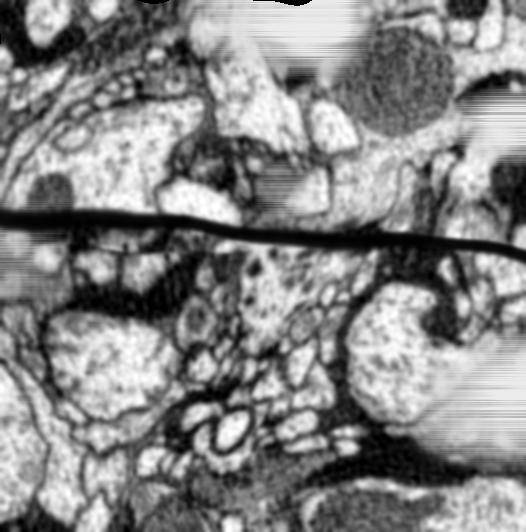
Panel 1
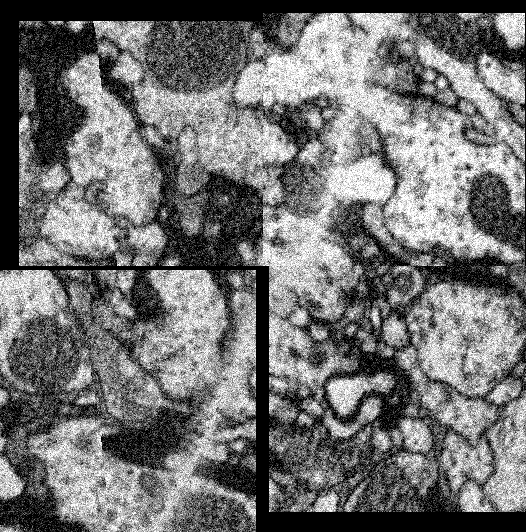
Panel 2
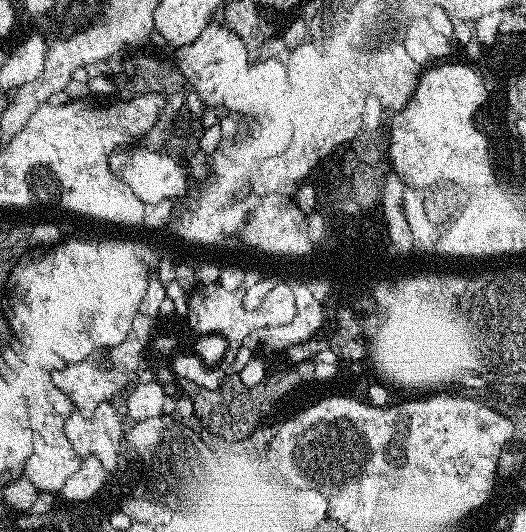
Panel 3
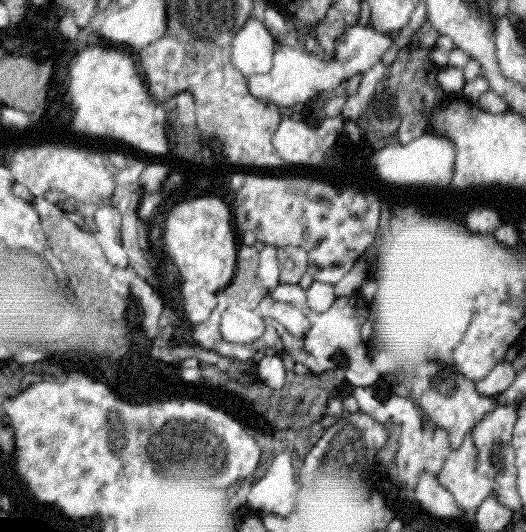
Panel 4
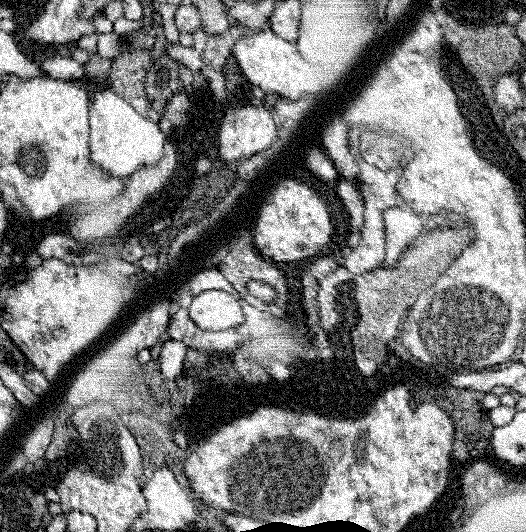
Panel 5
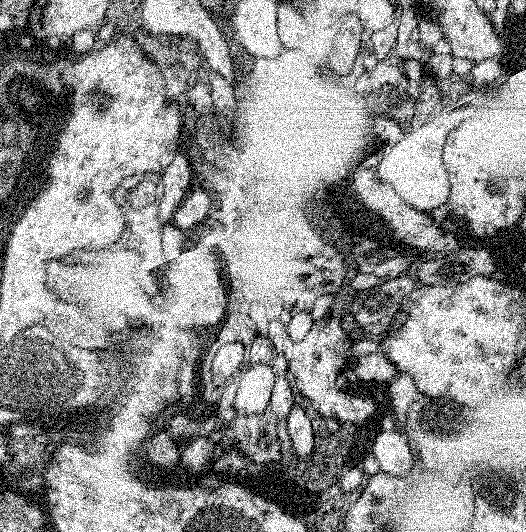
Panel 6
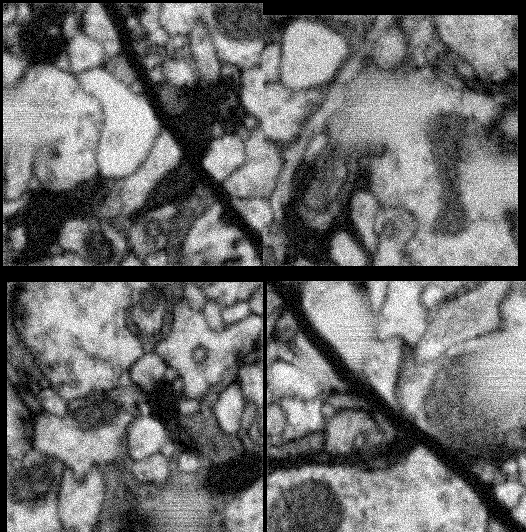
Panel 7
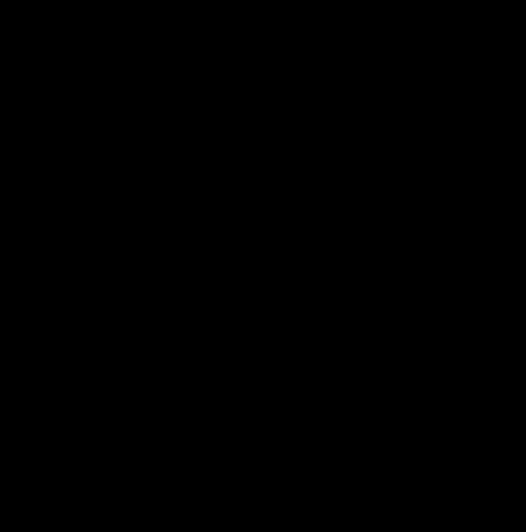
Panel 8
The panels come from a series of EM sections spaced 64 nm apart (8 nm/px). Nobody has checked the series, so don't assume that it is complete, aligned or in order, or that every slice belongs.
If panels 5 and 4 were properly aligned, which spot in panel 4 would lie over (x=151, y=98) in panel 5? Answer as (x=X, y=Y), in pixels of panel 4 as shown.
(x=396, y=129)

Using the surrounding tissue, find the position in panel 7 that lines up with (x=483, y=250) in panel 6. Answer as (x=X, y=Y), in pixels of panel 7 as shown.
(x=68, y=223)

